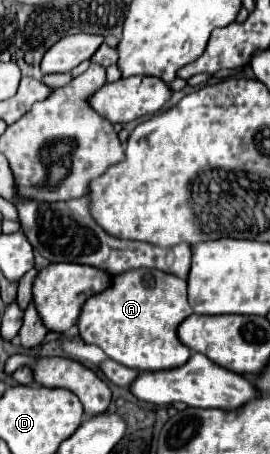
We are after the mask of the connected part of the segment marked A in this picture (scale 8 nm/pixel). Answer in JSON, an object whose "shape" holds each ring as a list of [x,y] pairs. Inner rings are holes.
{"shape":[[[129,269],[111,279],[111,285],[89,297],[77,319],[85,343],[97,345],[113,361],[137,371],[161,371],[183,365],[191,351],[177,339],[177,327],[193,313],[187,301],[187,283],[159,269]]]}

